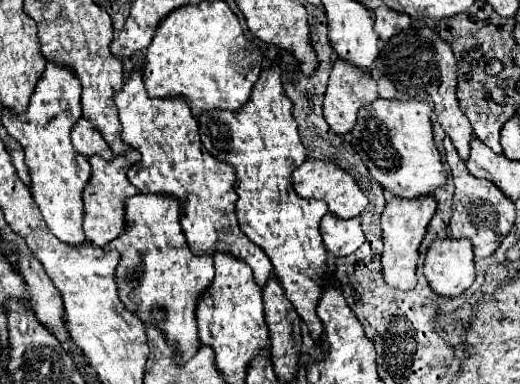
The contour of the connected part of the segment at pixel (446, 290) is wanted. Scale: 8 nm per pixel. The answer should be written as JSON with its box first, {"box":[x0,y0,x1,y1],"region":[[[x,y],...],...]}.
{"box":[423,239,475,297],"region":[[[437,239],[425,257],[423,273],[441,297],[459,297],[475,281],[473,247],[469,239]]]}

